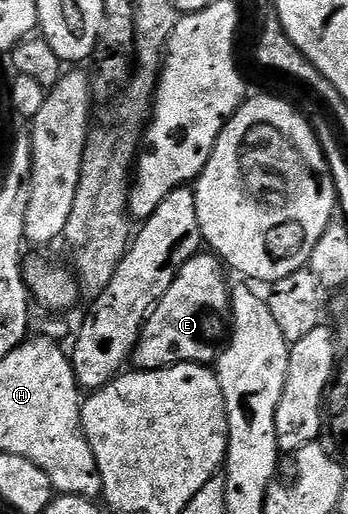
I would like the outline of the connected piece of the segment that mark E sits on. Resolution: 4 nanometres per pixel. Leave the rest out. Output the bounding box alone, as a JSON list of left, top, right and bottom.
[131,254,233,371]

